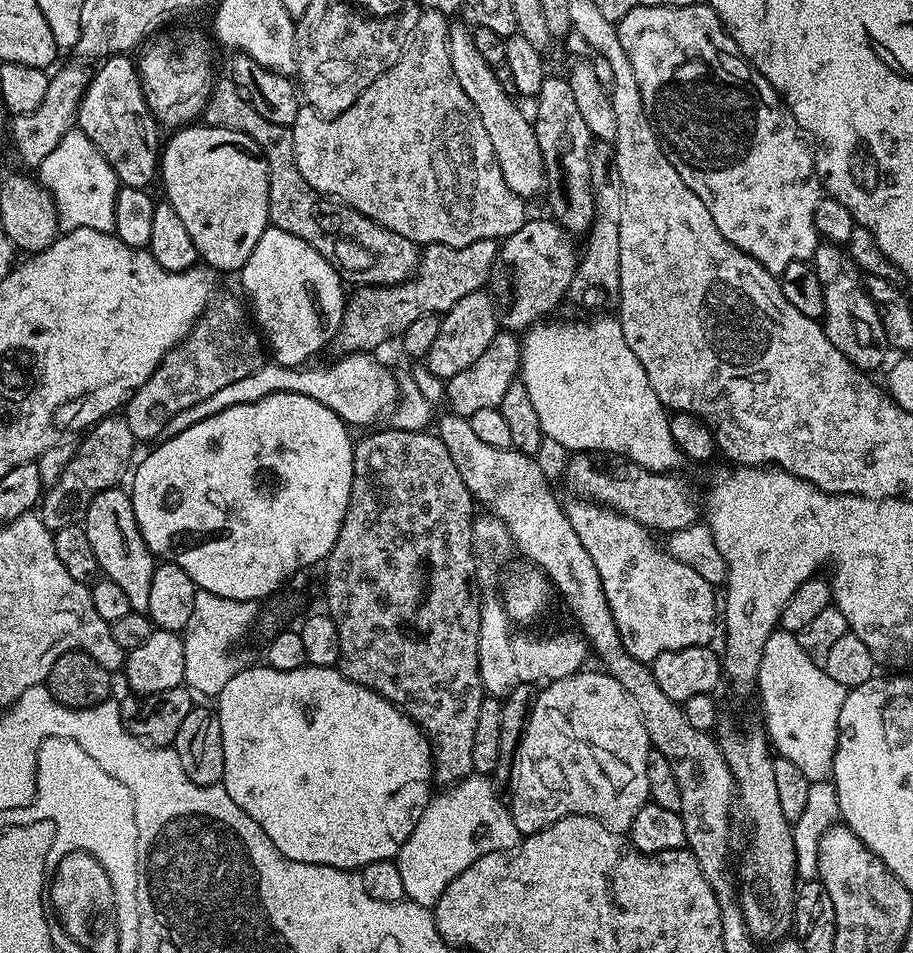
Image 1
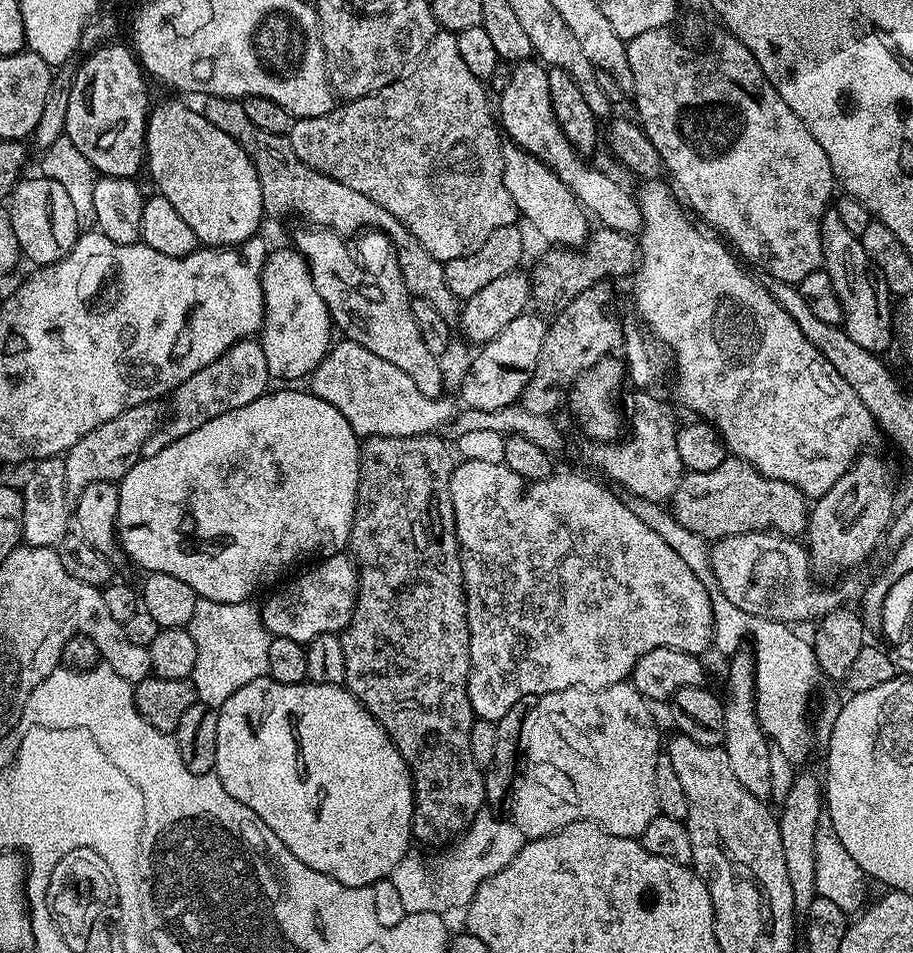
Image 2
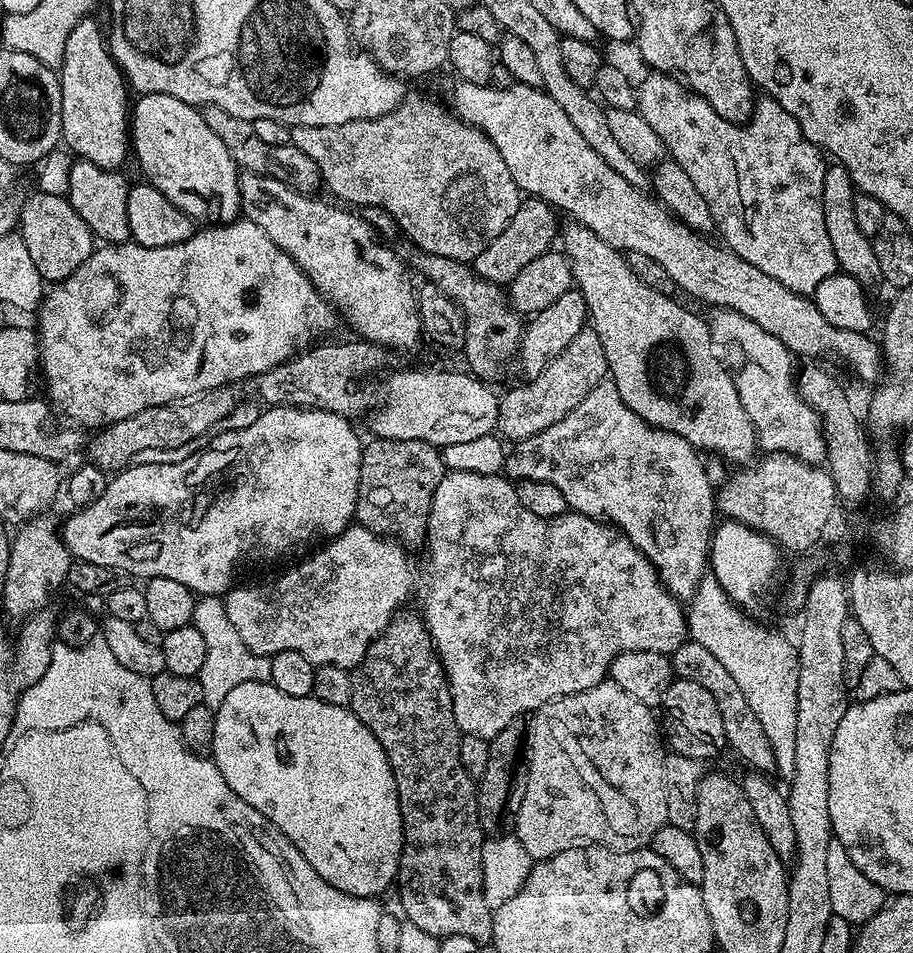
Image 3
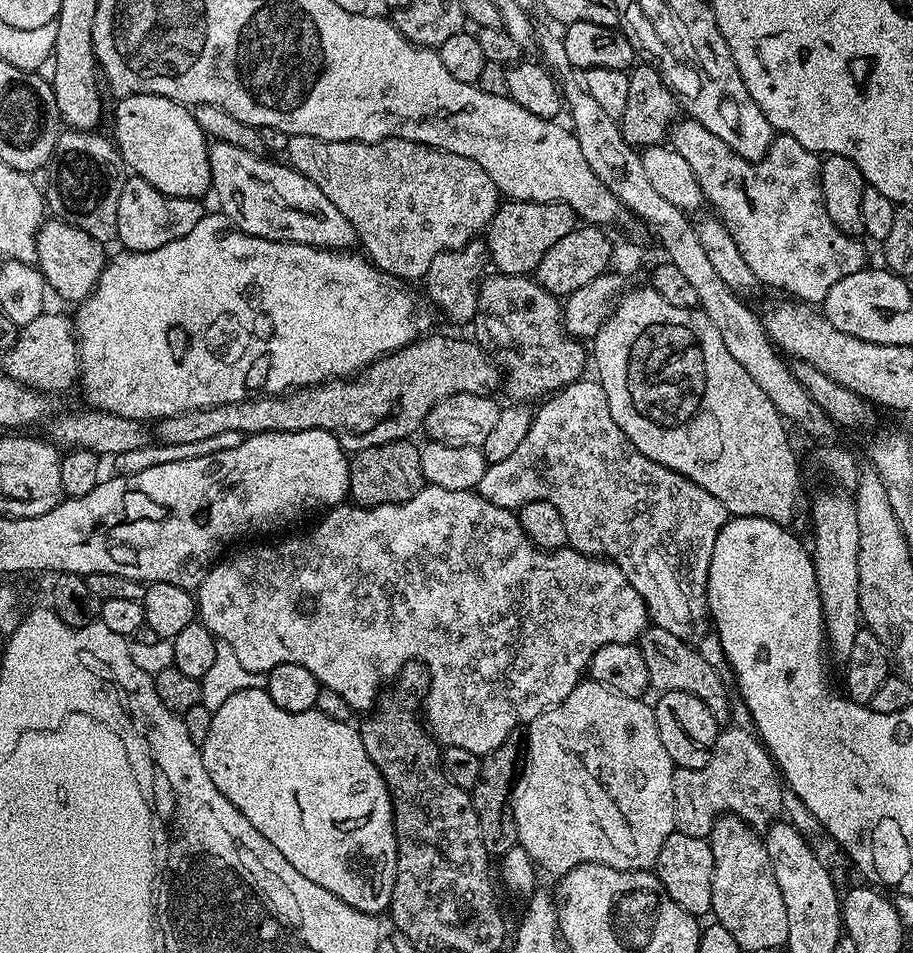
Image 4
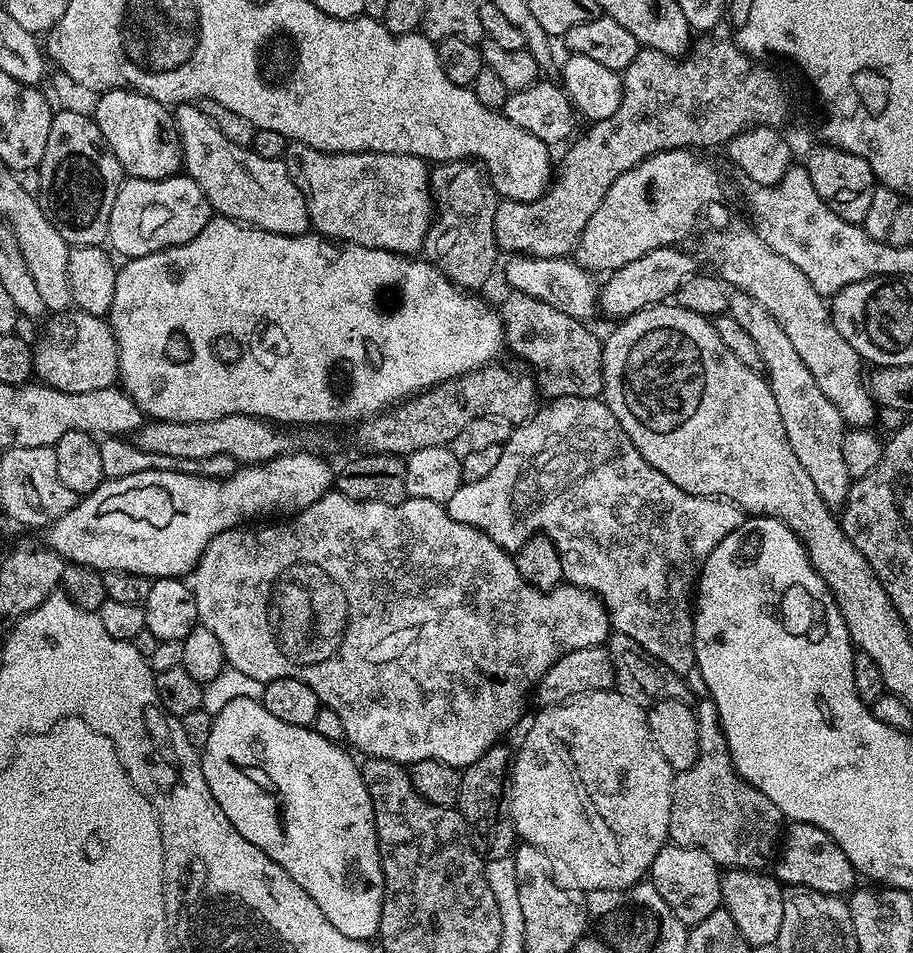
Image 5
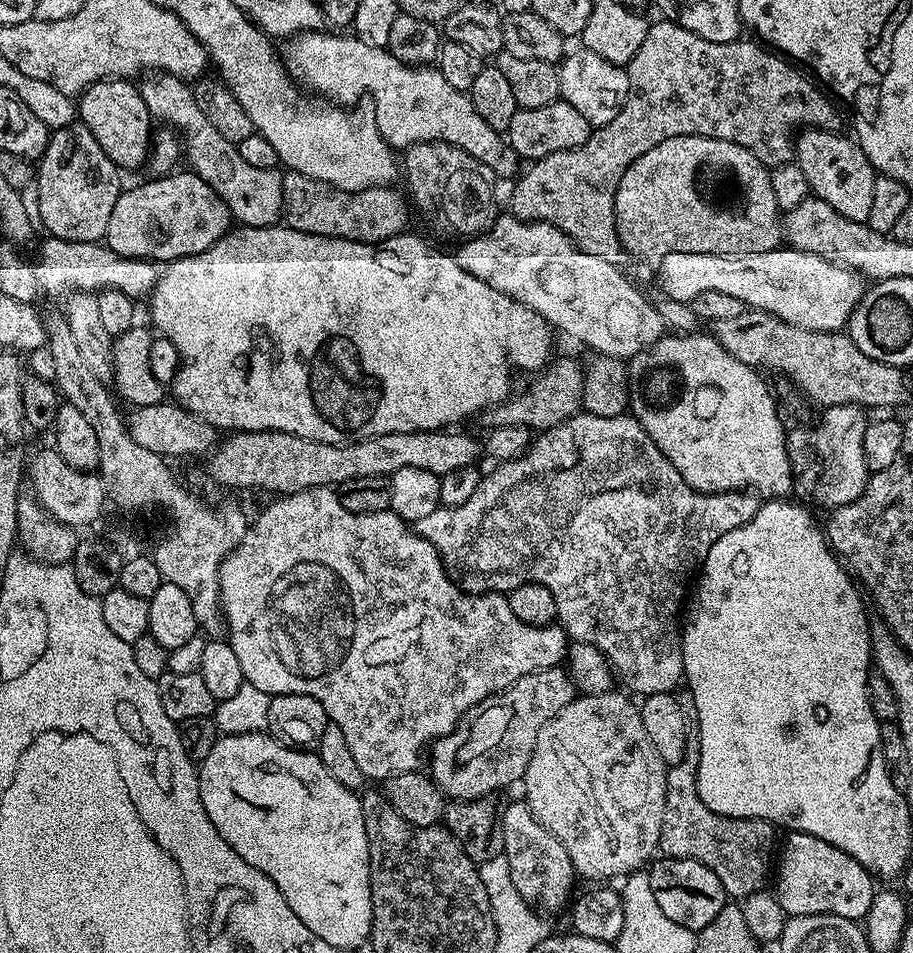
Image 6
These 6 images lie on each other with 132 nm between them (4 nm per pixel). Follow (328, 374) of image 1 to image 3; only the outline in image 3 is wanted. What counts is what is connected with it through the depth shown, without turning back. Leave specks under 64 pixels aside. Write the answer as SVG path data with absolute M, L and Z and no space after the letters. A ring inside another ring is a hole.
M461 370L461 372L396 372L388 380L388 405L385 406L384 412L373 411L371 413L371 416L373 415L372 428L376 431L373 433L381 440L421 440L437 446L453 444L454 442L470 442L473 438L493 435L497 431L496 419L498 418L500 401L497 393L492 393L488 388L491 387L485 381L476 379L475 376L464 370Z

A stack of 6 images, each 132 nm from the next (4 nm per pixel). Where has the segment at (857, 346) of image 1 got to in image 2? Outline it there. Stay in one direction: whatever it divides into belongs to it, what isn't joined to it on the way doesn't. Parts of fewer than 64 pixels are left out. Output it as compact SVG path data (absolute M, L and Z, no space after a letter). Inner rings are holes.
M834 210L825 212L820 227L822 234L822 250L824 251L823 271L828 273L834 286L834 294L838 294L838 302L842 306L846 335L862 350L870 350L884 354L888 347L893 347L894 333L892 318L894 315L894 300L890 295L882 274L874 266L874 262L862 250L862 242L858 236L850 234L850 230L842 222L841 215Z

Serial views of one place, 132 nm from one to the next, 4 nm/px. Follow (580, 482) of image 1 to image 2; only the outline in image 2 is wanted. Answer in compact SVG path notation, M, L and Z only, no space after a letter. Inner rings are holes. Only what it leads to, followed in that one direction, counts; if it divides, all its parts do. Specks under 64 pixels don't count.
M728 454L716 470L706 473L685 471L670 501L670 511L676 521L686 530L694 530L694 534L715 542L727 536L743 536L746 532L766 532L775 530L781 536L799 537L807 529L809 501L790 482L782 482L778 478L768 478L761 474L750 462Z

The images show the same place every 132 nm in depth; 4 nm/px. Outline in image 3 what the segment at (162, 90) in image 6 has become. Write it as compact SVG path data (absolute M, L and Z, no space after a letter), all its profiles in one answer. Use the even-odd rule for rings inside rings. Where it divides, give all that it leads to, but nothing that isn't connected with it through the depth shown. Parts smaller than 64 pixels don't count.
M245 171L240 178L240 210L243 219L254 222L283 252L290 254L290 258L307 274L320 295L339 315L340 312L344 315L357 337L394 352L414 349L423 339L423 328L420 313L416 309L414 288L411 288L401 264L388 252L381 256L379 250L370 244L369 226L350 213L353 211L316 198L312 194L295 192L287 184L256 172Z

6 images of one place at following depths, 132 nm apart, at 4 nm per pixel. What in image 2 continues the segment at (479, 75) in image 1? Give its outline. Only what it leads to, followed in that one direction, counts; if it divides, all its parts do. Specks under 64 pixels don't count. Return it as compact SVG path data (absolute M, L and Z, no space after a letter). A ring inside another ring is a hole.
M508 142L503 145L504 165L502 166L502 178L506 182L506 190L510 190L510 198L514 198L514 206L521 217L528 219L528 224L552 246L583 249L590 235L588 228L589 213L583 204L576 199L576 195L568 189L537 156L531 156L523 148L516 147Z

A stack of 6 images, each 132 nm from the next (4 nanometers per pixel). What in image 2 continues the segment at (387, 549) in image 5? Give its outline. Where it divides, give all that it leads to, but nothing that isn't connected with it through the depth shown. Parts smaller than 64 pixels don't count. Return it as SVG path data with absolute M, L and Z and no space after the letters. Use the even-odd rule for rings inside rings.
M461 459L453 467L450 478L450 498L454 506L456 523L456 541L460 543L462 558L462 578L464 579L464 597L466 614L470 630L470 674L468 675L468 697L473 713L481 720L493 722L502 718L510 706L519 700L539 698L557 692L581 688L587 692L602 690L611 684L623 684L631 677L632 668L642 654L650 650L673 648L700 656L708 647L713 647L712 627L712 592L670 546L646 522L642 522L629 509L623 499L619 500L611 487L605 486L599 479L591 480L588 476L579 476L576 472L560 472L547 476L544 480L533 480L526 486L526 481L514 470L504 464L494 462L474 462ZM347 555L323 557L309 572L304 572L293 584L276 592L259 609L261 620L270 636L294 638L294 642L307 645L327 632L343 633L356 605L356 577L358 569Z

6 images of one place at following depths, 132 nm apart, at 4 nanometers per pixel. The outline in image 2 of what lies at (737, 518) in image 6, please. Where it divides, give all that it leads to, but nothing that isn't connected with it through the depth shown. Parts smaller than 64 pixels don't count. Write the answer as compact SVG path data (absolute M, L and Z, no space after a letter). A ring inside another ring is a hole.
M632 390L624 400L624 408L622 406L626 428L628 424L628 437L621 444L593 443L588 452L588 460L601 472L599 475L605 481L613 480L608 482L613 485L621 484L626 490L625 493L641 496L646 500L668 502L676 493L676 487L680 485L686 469L678 456L675 442L678 429L677 409L671 403L668 405L666 401L651 396L652 394L648 390Z

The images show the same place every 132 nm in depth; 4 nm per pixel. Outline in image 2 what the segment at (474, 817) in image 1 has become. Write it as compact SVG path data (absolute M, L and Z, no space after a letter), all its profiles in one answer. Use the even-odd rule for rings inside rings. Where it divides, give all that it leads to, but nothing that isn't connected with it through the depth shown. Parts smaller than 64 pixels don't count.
M492 810L479 812L463 836L451 846L445 847L441 856L432 856L427 860L412 850L402 858L402 862L398 862L398 866L394 866L390 879L398 889L405 913L448 914L451 908L467 909L480 883L514 862L518 850L522 850L526 843L522 830L511 819L499 820L494 813L488 811Z

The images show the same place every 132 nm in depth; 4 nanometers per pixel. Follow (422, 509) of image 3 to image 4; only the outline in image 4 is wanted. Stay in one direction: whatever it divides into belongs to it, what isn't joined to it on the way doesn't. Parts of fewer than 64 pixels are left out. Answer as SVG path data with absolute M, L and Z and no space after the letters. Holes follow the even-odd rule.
M411 439L395 440L379 444L373 448L367 448L355 453L348 465L348 486L350 500L353 505L361 508L371 508L378 504L394 504L408 500L414 494L418 494L426 481L422 474L422 462L420 461L420 448L412 445Z

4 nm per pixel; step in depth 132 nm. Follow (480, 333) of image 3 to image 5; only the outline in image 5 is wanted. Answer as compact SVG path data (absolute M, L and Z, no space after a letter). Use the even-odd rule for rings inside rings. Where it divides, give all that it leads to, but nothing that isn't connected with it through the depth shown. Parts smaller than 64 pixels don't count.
M513 291L512 296L504 300L504 305L499 305L500 320L504 323L504 342L507 351L521 356L528 364L540 368L534 372L534 379L539 391L548 395L548 398L558 396L581 396L590 398L599 397L604 390L604 346L601 337L596 337L588 329L589 325L582 320L570 318L570 314L562 314L554 306L542 302L533 296L527 296L518 291Z

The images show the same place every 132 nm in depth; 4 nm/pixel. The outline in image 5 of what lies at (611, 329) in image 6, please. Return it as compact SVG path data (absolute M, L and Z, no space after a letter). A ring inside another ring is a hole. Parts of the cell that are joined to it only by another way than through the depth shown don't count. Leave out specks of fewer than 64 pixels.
M513 255L505 266L508 275L509 289L521 292L527 296L538 298L558 310L562 314L570 314L570 318L591 321L591 316L598 312L598 280L593 273L572 258L538 258L537 256Z

